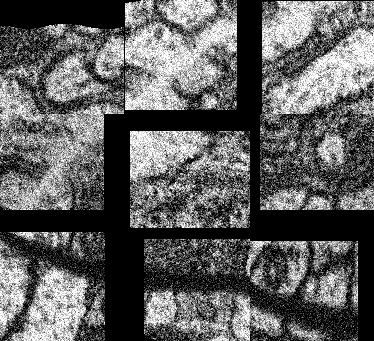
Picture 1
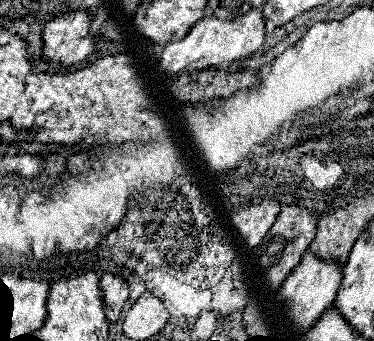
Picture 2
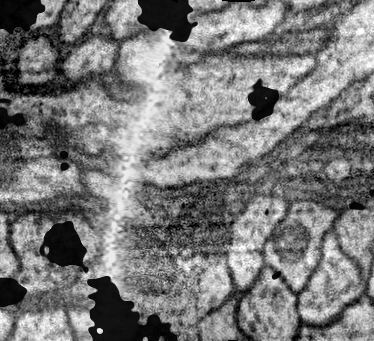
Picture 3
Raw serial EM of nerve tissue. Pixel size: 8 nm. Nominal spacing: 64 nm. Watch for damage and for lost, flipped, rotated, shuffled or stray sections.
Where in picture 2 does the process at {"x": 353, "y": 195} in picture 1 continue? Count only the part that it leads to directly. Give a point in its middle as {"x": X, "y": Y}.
{"x": 337, "y": 232}

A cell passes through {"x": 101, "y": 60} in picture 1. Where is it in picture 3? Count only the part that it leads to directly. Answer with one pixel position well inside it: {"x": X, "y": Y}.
{"x": 96, "y": 57}

